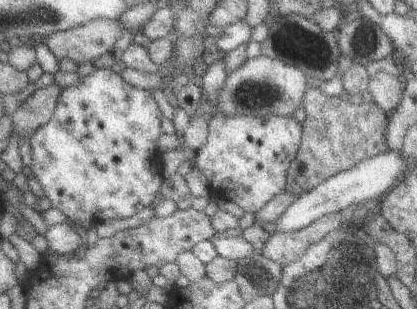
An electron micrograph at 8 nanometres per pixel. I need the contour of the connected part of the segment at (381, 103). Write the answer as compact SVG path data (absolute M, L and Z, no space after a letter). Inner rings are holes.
M382 71L369 76L366 90L371 95L371 101L387 114L399 103L401 87L399 77Z

